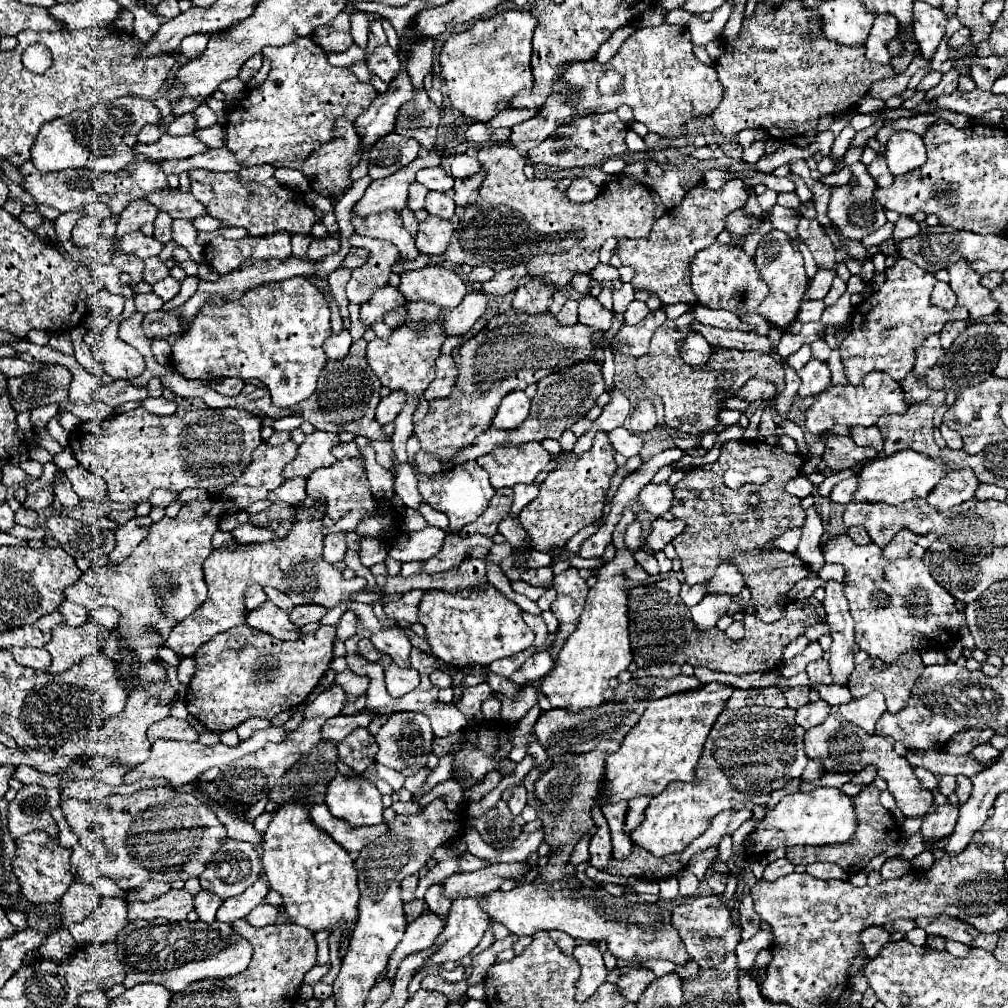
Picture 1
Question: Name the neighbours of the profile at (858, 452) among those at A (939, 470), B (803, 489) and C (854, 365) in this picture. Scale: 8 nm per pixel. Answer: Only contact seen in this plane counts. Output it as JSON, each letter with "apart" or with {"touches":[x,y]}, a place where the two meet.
{"A":{"touches":[871,460]},"B":"apart","C":"apart"}

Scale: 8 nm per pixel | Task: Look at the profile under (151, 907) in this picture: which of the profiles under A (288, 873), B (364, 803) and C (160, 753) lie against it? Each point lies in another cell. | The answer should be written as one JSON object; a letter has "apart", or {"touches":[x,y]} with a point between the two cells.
{"A":"apart","B":"apart","C":"apart"}

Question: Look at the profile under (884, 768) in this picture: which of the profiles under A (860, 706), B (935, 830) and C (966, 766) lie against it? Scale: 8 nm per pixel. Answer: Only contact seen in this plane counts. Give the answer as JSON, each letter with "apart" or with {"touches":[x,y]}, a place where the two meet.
{"A":{"touches":[858,726]},"B":{"touches":[930,813]},"C":{"touches":[908,762]}}

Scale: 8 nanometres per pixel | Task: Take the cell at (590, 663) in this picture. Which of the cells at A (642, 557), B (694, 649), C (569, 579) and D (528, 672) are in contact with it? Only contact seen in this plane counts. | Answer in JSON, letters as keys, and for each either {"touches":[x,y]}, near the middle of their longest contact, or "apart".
{"A":{"touches":[634,557]},"B":{"touches":[628,625]},"C":{"touches":[574,629]},"D":{"touches":[544,675]}}

